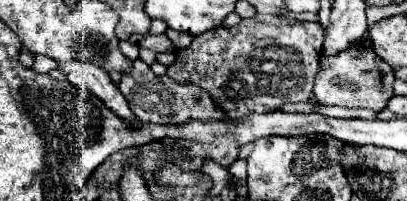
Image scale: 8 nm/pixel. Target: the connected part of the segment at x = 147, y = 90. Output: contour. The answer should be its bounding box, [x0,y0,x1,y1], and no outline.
[118,61,228,123]

